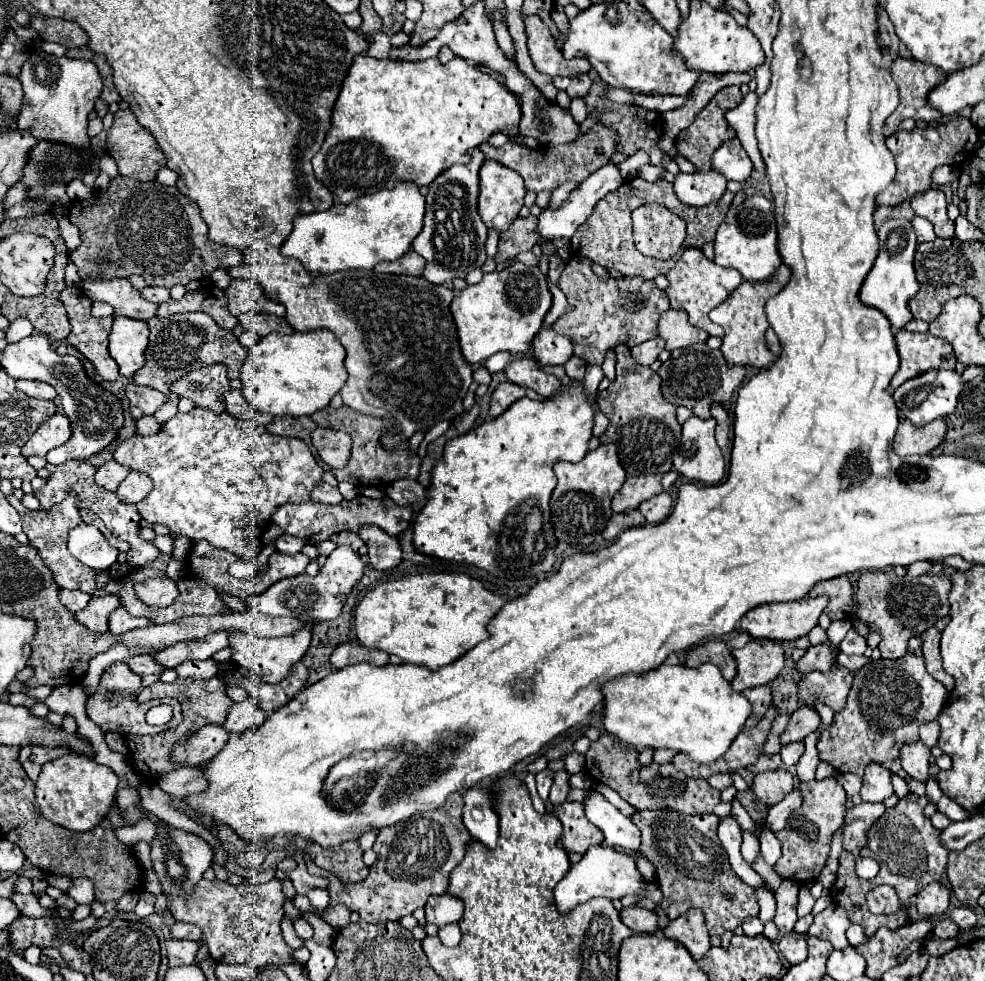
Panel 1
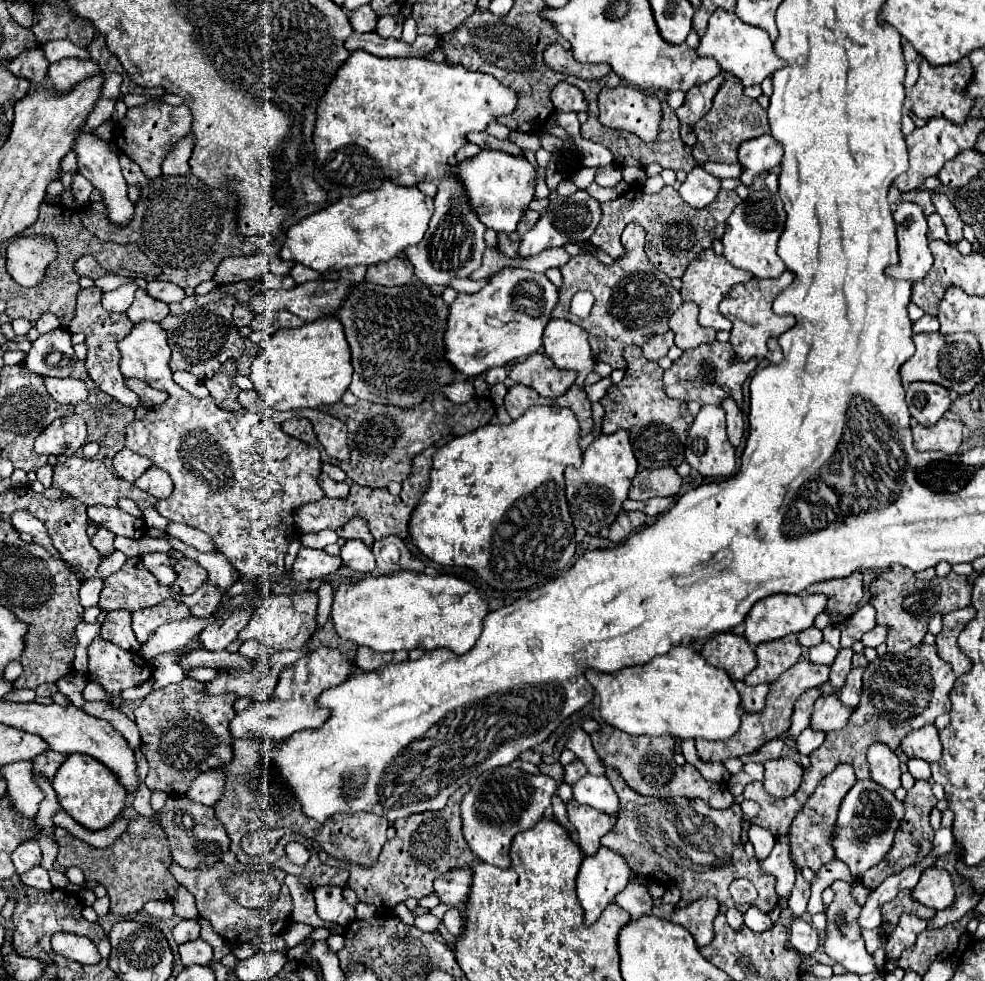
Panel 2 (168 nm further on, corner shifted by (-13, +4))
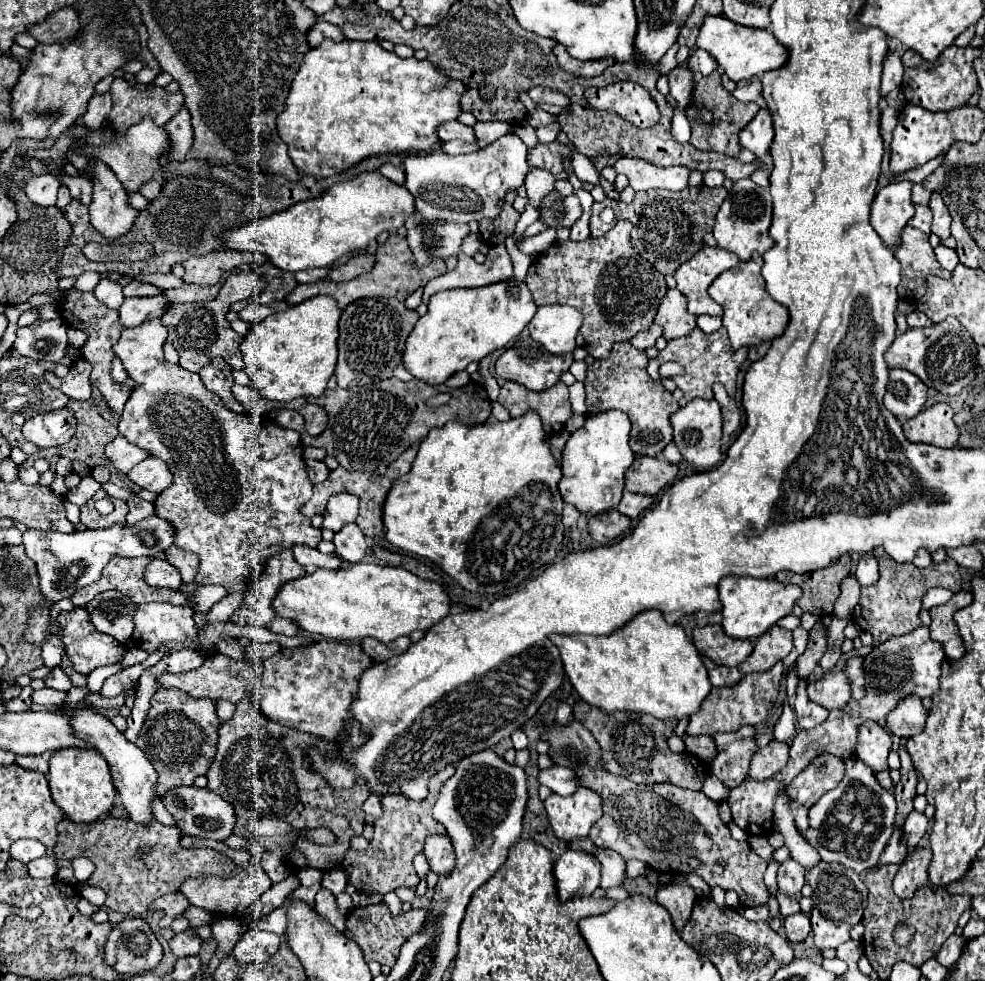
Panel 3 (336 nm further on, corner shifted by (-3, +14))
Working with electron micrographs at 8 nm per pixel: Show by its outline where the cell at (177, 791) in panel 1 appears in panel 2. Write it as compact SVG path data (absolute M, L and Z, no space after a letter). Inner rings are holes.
M217 768L197 776L197 780L191 782L187 798L201 802L205 806L213 806L217 798L221 798L223 788L225 788L225 774L223 774L223 768Z

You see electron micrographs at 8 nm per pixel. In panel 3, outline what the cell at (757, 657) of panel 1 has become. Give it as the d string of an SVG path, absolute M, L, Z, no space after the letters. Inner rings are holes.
M773 626L771 630L767 630L767 634L763 634L755 640L755 648L753 648L751 656L743 664L739 664L739 672L743 672L743 674L765 672L775 662L783 660L791 650L793 650L791 632L787 628Z

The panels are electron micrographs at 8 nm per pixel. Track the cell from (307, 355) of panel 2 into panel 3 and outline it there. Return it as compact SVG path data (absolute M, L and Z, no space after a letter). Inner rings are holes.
M315 296L255 324L241 344L251 386L267 400L277 402L321 396L337 364L339 316L341 310L333 298Z

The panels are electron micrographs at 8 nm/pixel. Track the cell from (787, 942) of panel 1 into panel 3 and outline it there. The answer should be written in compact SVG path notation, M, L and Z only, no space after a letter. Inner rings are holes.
M793 914L785 918L785 936L791 942L803 942L807 938L807 934L811 932L811 924L809 924L809 916L807 914Z

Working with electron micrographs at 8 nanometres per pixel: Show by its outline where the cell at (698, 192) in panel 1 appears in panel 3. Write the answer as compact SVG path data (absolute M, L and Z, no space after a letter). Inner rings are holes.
M619 158L613 168L619 174L629 178L629 186L635 192L649 190L649 188L665 188L665 190L683 190L689 186L689 168L687 166L653 166L647 160L639 158Z

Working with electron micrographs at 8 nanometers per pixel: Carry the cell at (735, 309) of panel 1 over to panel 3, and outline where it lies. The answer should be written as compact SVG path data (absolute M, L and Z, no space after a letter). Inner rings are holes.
M753 254L749 262L741 262L737 268L719 274L715 282L709 286L709 296L723 306L723 326L729 332L733 350L773 340L785 330L789 322L789 312L765 292L765 280L761 276L761 268L763 268L763 258L759 254Z

